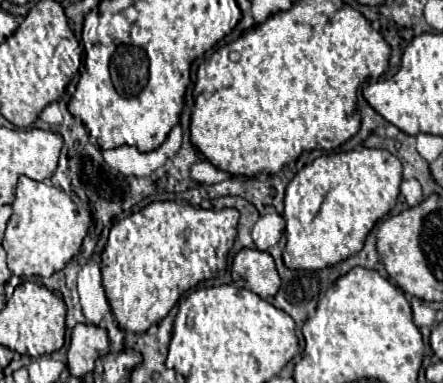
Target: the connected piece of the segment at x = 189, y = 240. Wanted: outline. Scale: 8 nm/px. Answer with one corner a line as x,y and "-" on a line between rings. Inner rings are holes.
156,201
142,211
118,221
110,229
108,243
100,253
102,285
120,329
144,333
150,325
158,325
170,309
178,303
182,293
194,289
200,281
214,279
226,273
226,257
236,239
236,225
240,213
236,209
200,209
188,203

